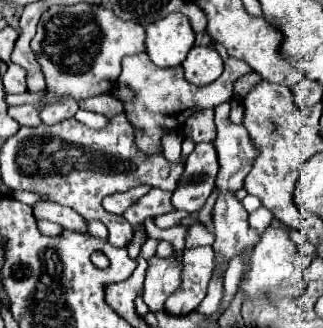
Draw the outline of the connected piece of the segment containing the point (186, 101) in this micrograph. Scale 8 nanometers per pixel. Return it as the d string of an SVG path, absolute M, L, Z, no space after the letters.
M145 53L125 57L123 59L123 71L121 71L117 81L119 81L119 85L125 85L135 93L131 103L129 101L123 103L125 115L135 127L135 145L145 155L163 153L161 137L167 131L179 131L183 127L183 123L189 119L189 115L197 109L217 107L219 103L229 101L233 97L233 83L245 73L251 73L247 63L243 63L239 59L227 59L225 69L223 69L219 79L215 79L213 83L209 83L205 87L197 87L183 77L183 67L159 69L149 61L149 57Z

